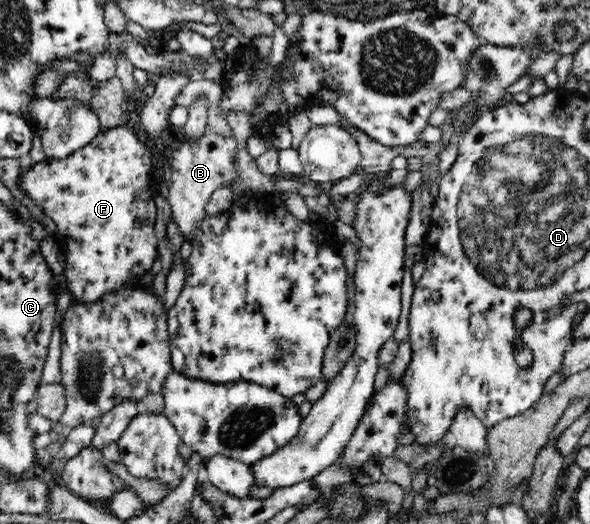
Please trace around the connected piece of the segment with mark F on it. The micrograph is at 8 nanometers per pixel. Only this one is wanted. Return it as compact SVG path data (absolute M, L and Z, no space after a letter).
M117 127L105 132L101 132L85 147L81 147L79 151L73 151L69 157L65 159L39 159L30 168L22 171L19 178L19 190L23 193L23 196L32 199L41 211L45 213L51 221L55 222L55 226L58 229L58 237L62 235L60 239L63 243L64 250L67 256L68 264L66 265L65 274L69 284L67 288L72 292L73 299L71 303L77 302L92 302L102 298L105 292L112 292L113 290L119 288L131 289L129 286L129 279L133 276L143 277L147 274L153 267L155 260L160 257L159 249L157 245L157 237L155 236L155 216L157 213L157 208L155 208L155 193L151 189L152 173L151 169L154 166L152 161L153 155L151 154L150 147L148 143L143 141L137 141L137 137L125 129L125 127Z

